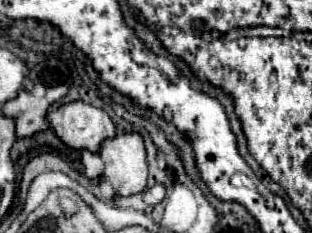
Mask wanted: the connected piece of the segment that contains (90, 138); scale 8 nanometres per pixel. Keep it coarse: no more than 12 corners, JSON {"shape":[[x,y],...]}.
{"shape":[[63,104],[47,120],[73,150],[99,152],[115,136],[107,112]]}

